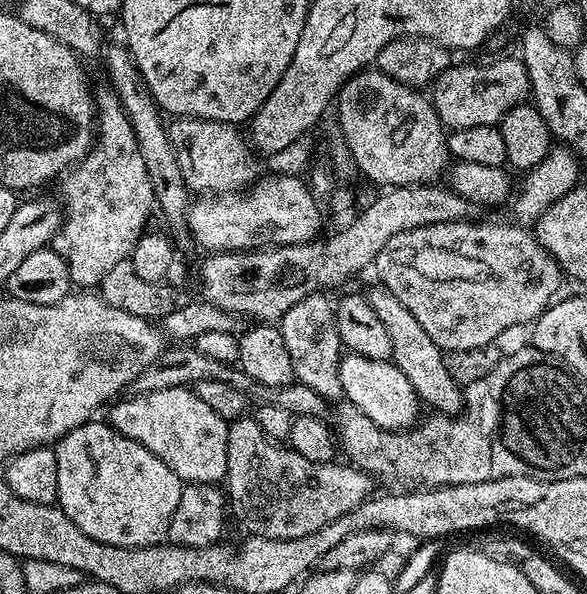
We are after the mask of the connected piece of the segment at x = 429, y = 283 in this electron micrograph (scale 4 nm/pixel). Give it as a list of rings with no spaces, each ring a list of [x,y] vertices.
[[[469,219],[455,221],[454,223],[434,223],[430,227],[418,227],[414,231],[402,231],[402,235],[394,235],[390,239],[390,243],[386,243],[386,247],[382,247],[382,251],[377,255],[374,262],[374,269],[380,272],[379,284],[391,291],[394,299],[398,299],[398,303],[402,303],[402,307],[406,307],[406,311],[410,311],[410,315],[414,315],[414,319],[418,319],[418,324],[426,331],[426,335],[430,335],[430,339],[434,339],[434,343],[445,354],[454,351],[470,351],[470,347],[486,347],[499,342],[501,340],[499,337],[507,329],[512,329],[515,325],[525,324],[524,326],[527,326],[537,317],[541,317],[544,310],[553,304],[554,298],[557,296],[555,293],[560,289],[560,280],[562,280],[560,265],[540,246],[536,234],[531,228],[523,229],[520,225],[491,225],[488,221],[480,220]]]

